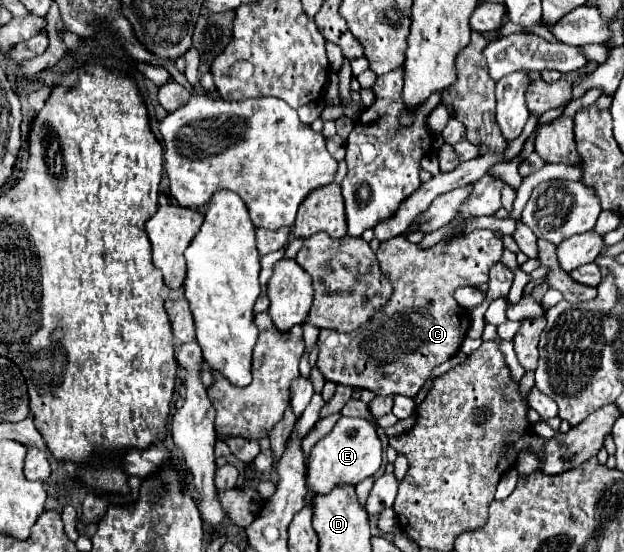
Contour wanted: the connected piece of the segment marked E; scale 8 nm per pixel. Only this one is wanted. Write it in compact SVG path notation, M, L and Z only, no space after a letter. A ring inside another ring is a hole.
M341 417L333 431L321 439L313 451L311 451L311 461L309 461L309 485L317 495L329 493L333 485L343 485L351 483L357 485L369 475L375 475L381 467L381 455L383 455L383 445L377 435L377 427L363 417Z

